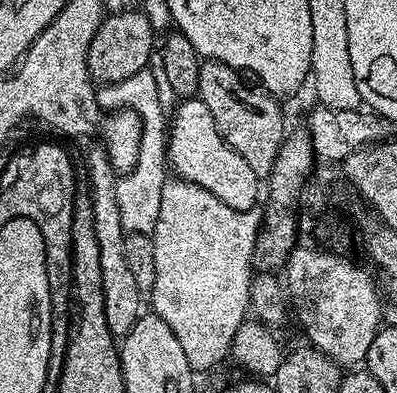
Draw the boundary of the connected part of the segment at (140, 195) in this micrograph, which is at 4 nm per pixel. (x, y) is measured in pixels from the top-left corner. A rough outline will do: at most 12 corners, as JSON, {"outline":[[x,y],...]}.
{"outline":[[150,68],[114,83],[141,122],[115,189],[127,234],[152,235],[169,177],[169,122]]}

